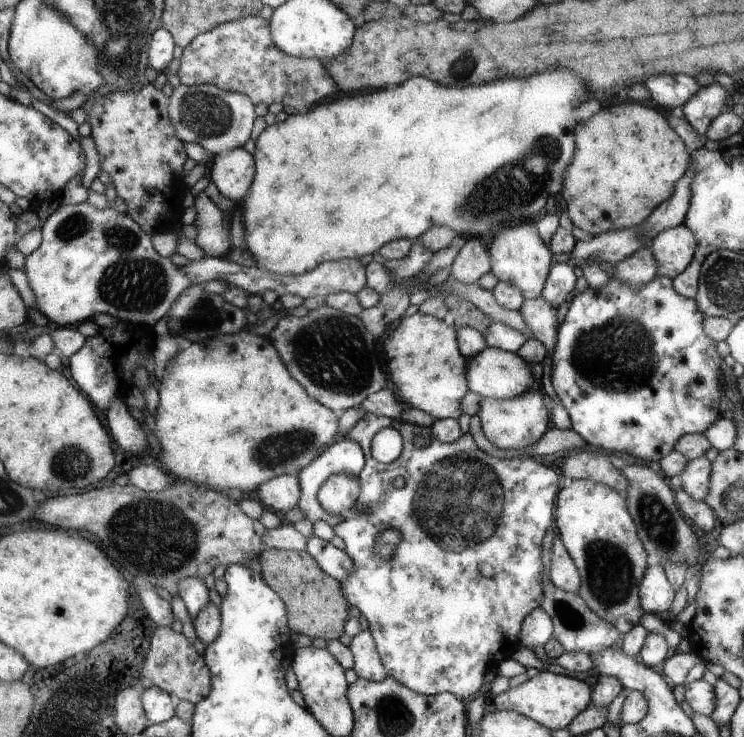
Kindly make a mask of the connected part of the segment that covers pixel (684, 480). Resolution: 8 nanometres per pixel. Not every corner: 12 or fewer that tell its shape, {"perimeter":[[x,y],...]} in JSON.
{"perimeter":[[705,456],[688,461],[675,483],[692,498],[709,495],[711,466]]}

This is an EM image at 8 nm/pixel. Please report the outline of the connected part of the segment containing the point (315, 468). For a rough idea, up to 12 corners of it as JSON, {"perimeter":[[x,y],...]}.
{"perimeter":[[348,437],[301,468],[297,506],[312,523],[333,524],[317,499],[324,481],[336,473],[358,478],[366,458]]}

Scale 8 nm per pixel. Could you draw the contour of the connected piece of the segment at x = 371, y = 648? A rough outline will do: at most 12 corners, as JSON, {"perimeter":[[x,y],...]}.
{"perimeter":[[360,631],[349,647],[359,678],[381,681],[389,671],[373,633]]}

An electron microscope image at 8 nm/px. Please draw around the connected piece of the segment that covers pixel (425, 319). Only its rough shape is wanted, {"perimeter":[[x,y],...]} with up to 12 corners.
{"perimeter":[[417,311],[383,349],[404,406],[457,419],[469,392],[456,327]]}

